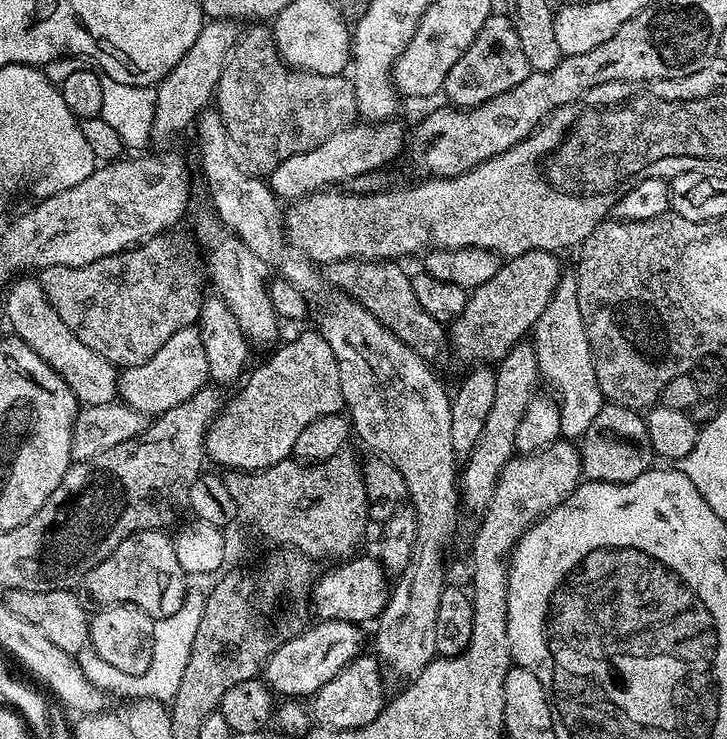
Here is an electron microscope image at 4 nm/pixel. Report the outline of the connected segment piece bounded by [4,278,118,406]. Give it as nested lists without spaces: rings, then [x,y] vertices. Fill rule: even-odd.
[[[28,278],[17,279],[6,292],[8,297],[4,300],[4,312],[8,315],[9,326],[12,327],[9,329],[19,340],[26,342],[26,346],[30,346],[34,354],[38,354],[52,366],[70,386],[70,390],[81,405],[113,403],[118,396],[117,365],[102,358],[102,354],[90,350],[86,342],[78,342],[70,326],[66,326],[62,318],[58,318],[54,306],[46,298],[39,279],[24,279]]]

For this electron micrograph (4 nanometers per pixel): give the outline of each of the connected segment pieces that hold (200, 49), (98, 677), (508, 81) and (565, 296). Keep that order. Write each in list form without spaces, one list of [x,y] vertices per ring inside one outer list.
[[[208,20],[205,23],[198,38],[194,38],[194,46],[190,46],[190,50],[182,54],[182,58],[172,67],[170,74],[164,77],[155,89],[157,129],[161,130],[167,124],[191,125],[198,115],[198,110],[209,107],[216,83],[219,82],[224,69],[224,60],[242,35],[241,29],[236,28],[239,27],[230,20]]]
[[[189,594],[185,596],[182,606],[170,618],[157,620],[154,623],[154,646],[152,647],[152,661],[142,675],[123,674],[115,671],[114,666],[102,661],[95,654],[89,644],[74,654],[74,659],[79,665],[87,680],[101,692],[114,694],[125,700],[150,699],[171,702],[178,694],[178,686],[182,682],[182,670],[186,670],[186,662],[190,658],[192,639],[196,637],[198,622],[202,622],[204,613],[204,596]]]
[[[493,14],[482,22],[482,30],[478,30],[474,42],[466,46],[466,54],[450,66],[442,92],[448,95],[447,103],[451,107],[473,108],[482,102],[490,102],[490,98],[498,98],[498,94],[506,94],[506,90],[514,90],[518,82],[526,82],[531,72],[532,67],[526,62],[526,54],[518,42],[518,34],[514,34],[511,19],[504,14]]]
[[[572,274],[561,275],[555,294],[550,298],[542,318],[530,336],[530,343],[536,350],[539,375],[556,391],[555,399],[560,410],[560,436],[564,438],[583,437],[585,430],[598,418],[598,410],[606,402],[598,386],[598,378],[592,361],[592,347],[588,331],[578,306],[578,286]]]

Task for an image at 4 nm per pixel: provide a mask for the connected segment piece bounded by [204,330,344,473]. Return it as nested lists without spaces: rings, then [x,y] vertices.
[[[319,331],[294,337],[265,364],[254,368],[243,381],[244,389],[229,404],[227,401],[223,405],[220,415],[204,436],[207,459],[221,464],[224,470],[263,472],[289,459],[294,442],[298,442],[298,434],[302,434],[310,422],[323,416],[335,416],[344,408],[338,362],[334,350],[330,350]]]

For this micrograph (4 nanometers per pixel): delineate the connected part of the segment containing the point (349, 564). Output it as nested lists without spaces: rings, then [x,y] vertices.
[[[371,555],[359,556],[345,559],[339,566],[329,567],[332,569],[321,580],[319,577],[313,583],[310,604],[320,620],[345,620],[351,624],[363,625],[364,620],[375,621],[384,611],[390,595],[390,580],[384,565]]]

